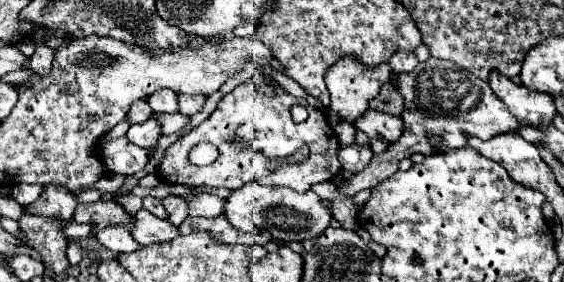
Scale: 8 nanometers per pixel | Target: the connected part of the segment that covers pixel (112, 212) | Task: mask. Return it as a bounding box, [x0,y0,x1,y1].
[74,202,136,236]

